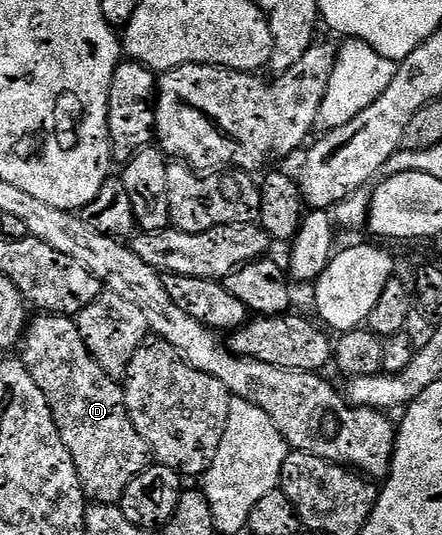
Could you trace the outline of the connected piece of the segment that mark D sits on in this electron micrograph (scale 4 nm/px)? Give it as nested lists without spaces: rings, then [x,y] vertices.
[[[58,315],[35,316],[30,318],[29,328],[26,330],[25,336],[21,342],[21,350],[23,349],[21,360],[23,362],[23,366],[31,371],[31,374],[33,375],[33,383],[37,383],[37,387],[41,387],[41,395],[45,395],[45,399],[49,403],[49,411],[57,423],[57,431],[65,443],[65,447],[69,451],[69,455],[77,467],[79,482],[83,488],[84,495],[87,496],[88,502],[97,505],[118,505],[119,500],[125,495],[125,487],[129,487],[129,483],[133,483],[133,479],[137,479],[137,475],[141,475],[141,471],[145,471],[147,466],[152,464],[153,458],[151,455],[151,449],[145,443],[145,439],[141,439],[141,435],[137,435],[137,431],[129,419],[127,408],[123,402],[122,384],[120,384],[116,378],[110,377],[105,371],[101,371],[101,367],[98,363],[91,358],[91,352],[87,350],[85,343],[81,339],[81,331],[79,330],[78,324],[76,324],[76,322],[69,317],[61,317]]]

